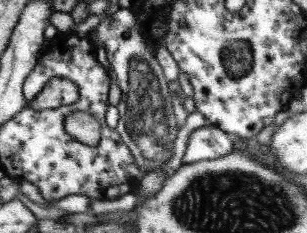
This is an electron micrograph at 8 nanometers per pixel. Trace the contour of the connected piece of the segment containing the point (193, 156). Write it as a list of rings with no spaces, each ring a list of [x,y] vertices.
[[[206,122],[188,135],[181,163],[218,159],[233,149],[231,136],[212,123]]]

